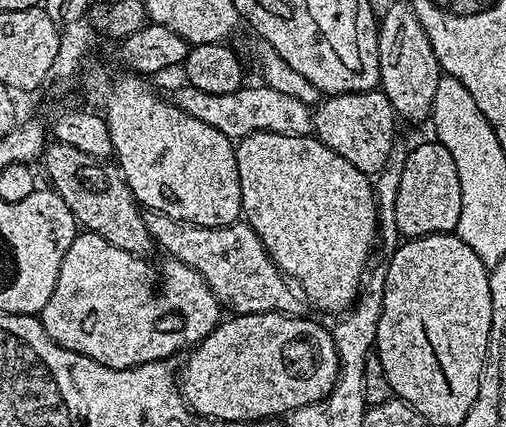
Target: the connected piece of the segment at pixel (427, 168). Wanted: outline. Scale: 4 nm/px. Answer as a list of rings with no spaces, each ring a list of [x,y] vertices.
[[[439,142],[420,144],[404,157],[402,182],[398,182],[398,202],[394,218],[401,237],[429,236],[443,232],[455,233],[462,214],[462,186],[458,182],[458,166]]]

